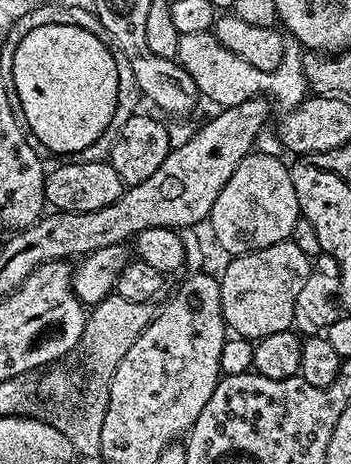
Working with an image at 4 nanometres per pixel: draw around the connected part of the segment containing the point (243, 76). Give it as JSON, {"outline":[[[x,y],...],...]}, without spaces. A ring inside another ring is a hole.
{"outline":[[[213,32],[190,33],[180,36],[176,60],[180,67],[190,73],[197,92],[216,103],[219,108],[233,107],[242,101],[265,95],[274,99],[284,109],[298,106],[309,94],[308,82],[305,79],[305,48],[297,38],[285,36],[282,41],[282,57],[279,67],[272,72],[260,71],[242,57],[225,48]]]}

